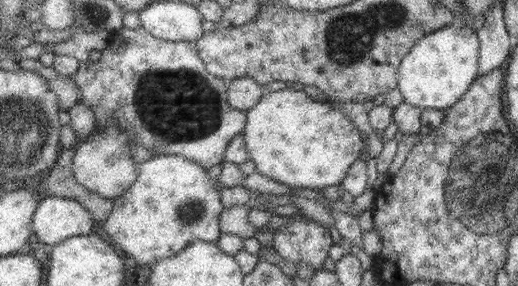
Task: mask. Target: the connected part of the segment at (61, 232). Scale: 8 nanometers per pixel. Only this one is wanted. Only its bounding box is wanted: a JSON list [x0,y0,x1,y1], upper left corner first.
[34,197,94,248]

